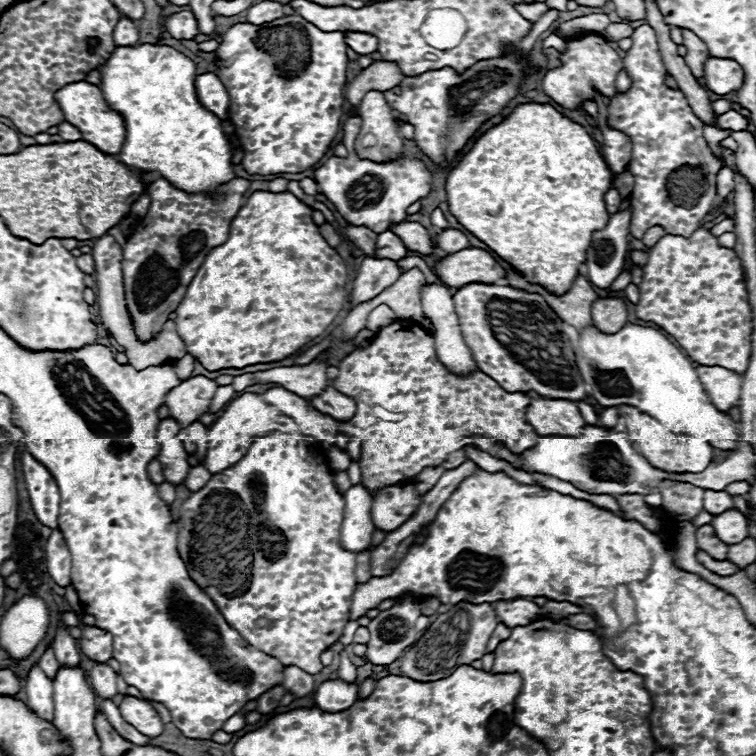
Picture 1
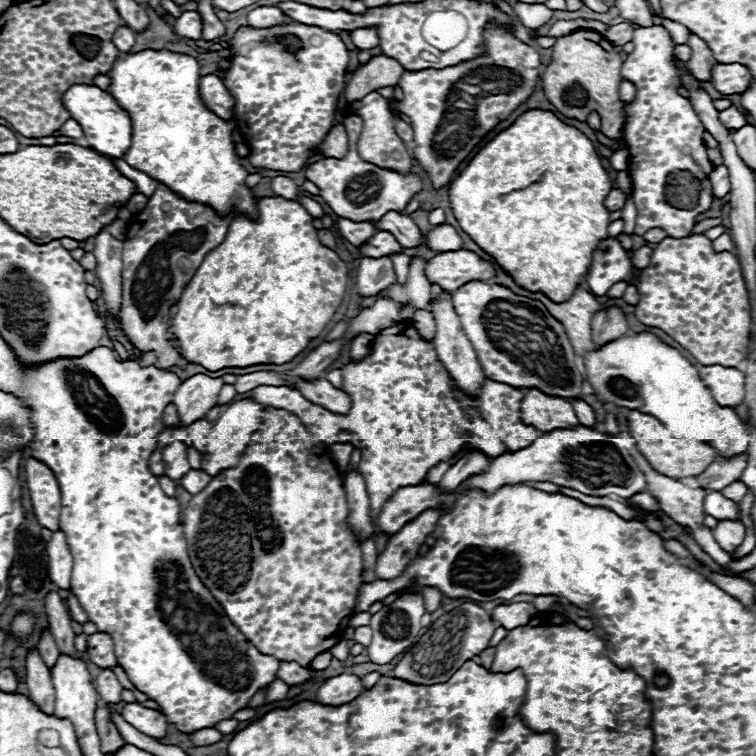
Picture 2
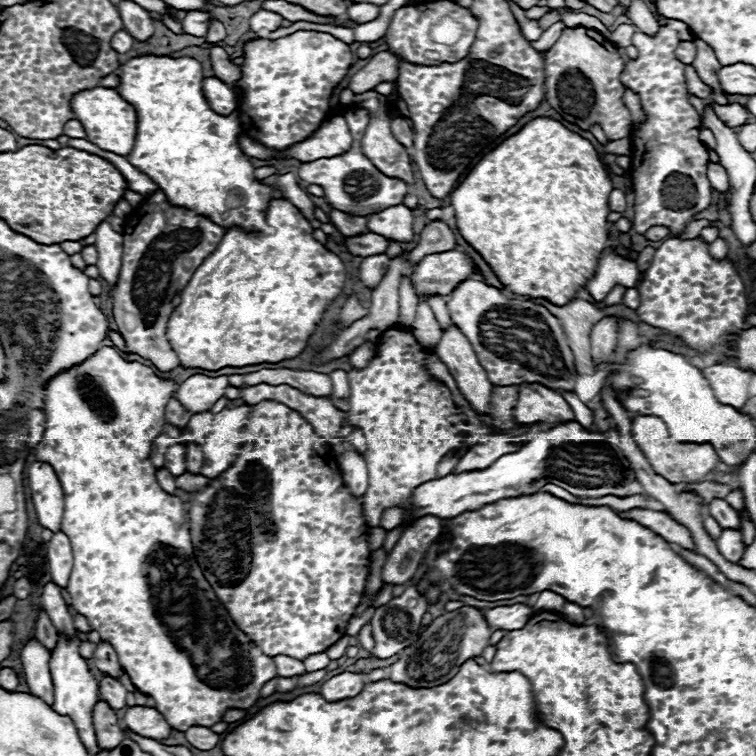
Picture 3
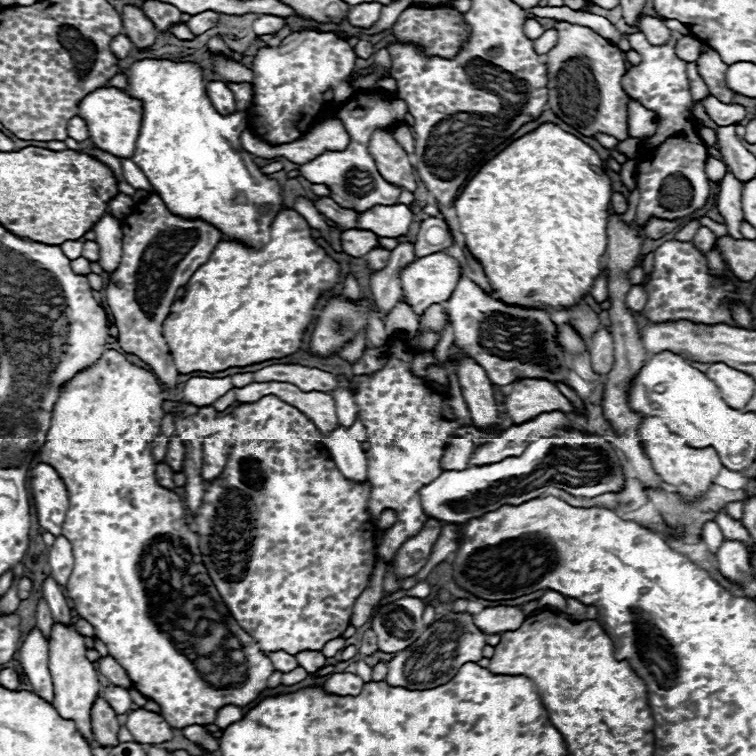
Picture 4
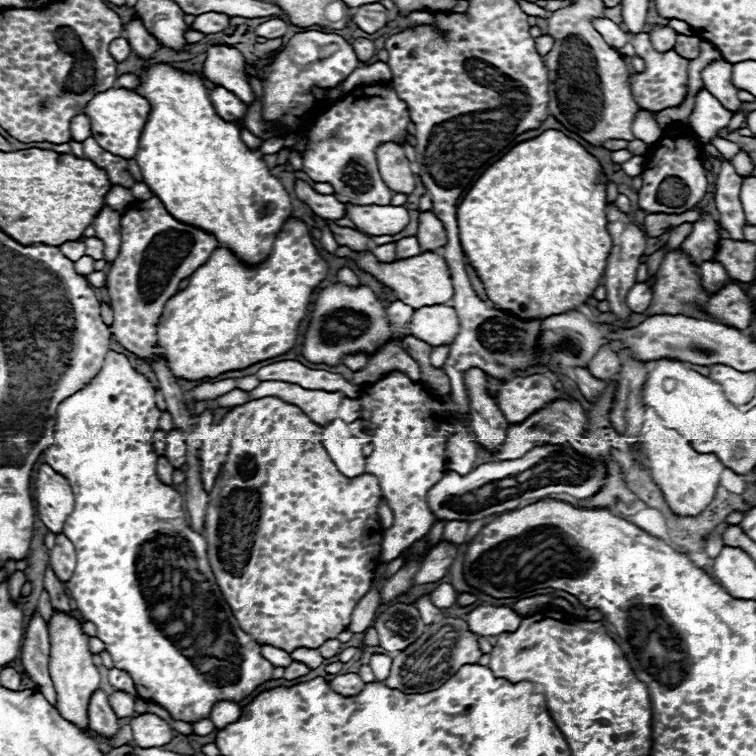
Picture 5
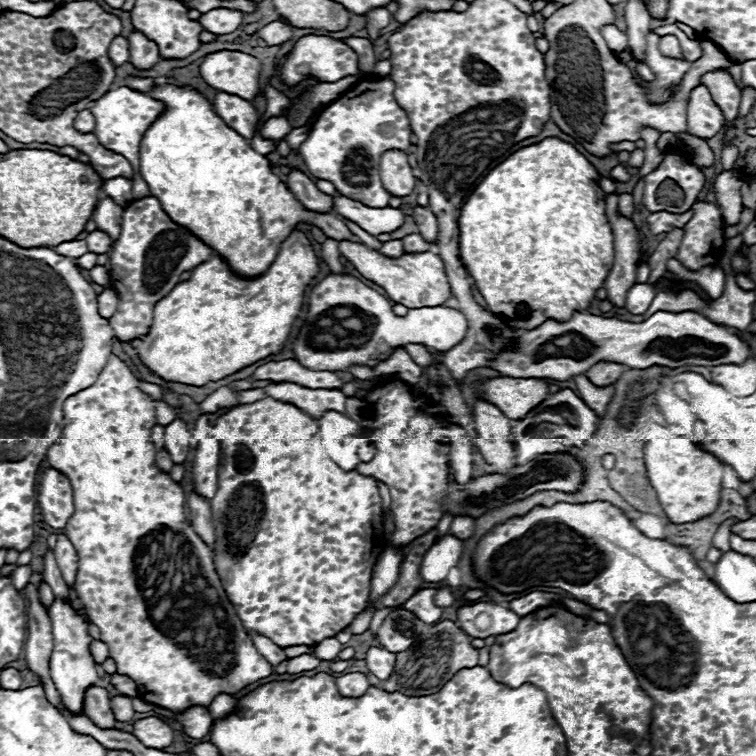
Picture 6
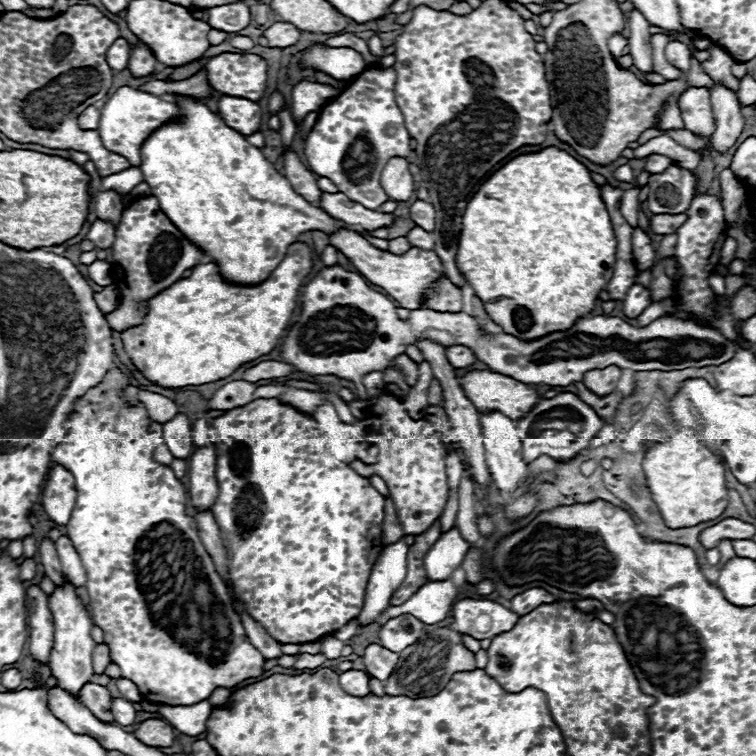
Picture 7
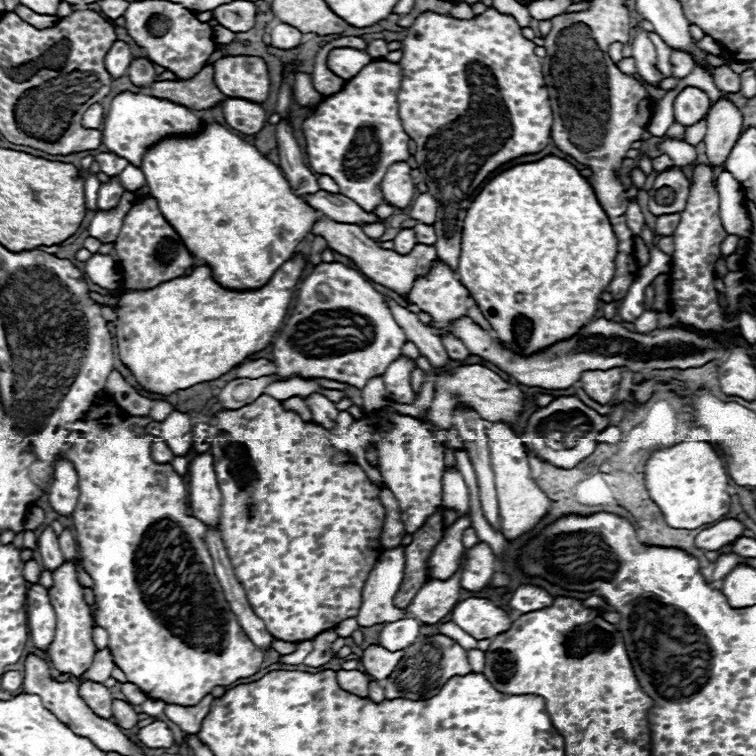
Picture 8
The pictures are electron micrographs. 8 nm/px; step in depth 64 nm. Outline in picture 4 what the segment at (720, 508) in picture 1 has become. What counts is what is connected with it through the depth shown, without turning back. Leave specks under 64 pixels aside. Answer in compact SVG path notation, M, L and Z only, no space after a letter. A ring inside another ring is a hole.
M722 510L722 512L718 514L716 524L720 526L720 530L722 530L722 534L724 534L726 540L740 540L740 542L744 542L748 548L754 546L754 542L752 542L752 538L750 538L748 530L744 528L744 524L742 524L740 520L732 520L732 518L726 514L726 510Z

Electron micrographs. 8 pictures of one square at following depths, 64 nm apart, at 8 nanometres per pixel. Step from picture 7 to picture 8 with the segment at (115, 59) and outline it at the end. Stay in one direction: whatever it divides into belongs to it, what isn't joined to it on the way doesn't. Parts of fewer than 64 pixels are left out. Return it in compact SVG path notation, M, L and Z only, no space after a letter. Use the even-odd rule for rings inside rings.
M116 40L112 44L112 48L108 50L108 54L104 58L104 66L106 66L108 74L112 74L112 78L124 76L128 66L130 66L130 62L132 62L132 52L130 52L128 44L120 42L120 40Z

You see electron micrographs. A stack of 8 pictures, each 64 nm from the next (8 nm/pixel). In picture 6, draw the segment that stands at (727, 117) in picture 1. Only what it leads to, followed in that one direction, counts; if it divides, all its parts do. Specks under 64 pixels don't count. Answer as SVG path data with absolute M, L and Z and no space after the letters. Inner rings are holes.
M696 86L690 92L688 106L686 106L686 118L688 118L688 134L698 138L712 138L720 132L724 124L724 116L720 108L714 104L710 92L706 86Z

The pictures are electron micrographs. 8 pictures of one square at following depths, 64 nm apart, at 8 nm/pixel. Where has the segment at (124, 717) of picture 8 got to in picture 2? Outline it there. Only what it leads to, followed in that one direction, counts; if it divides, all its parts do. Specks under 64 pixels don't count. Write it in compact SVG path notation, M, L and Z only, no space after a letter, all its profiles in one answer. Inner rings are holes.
M100 670L100 674L94 678L94 686L98 690L98 696L106 704L120 704L122 702L122 686L116 680L112 670Z

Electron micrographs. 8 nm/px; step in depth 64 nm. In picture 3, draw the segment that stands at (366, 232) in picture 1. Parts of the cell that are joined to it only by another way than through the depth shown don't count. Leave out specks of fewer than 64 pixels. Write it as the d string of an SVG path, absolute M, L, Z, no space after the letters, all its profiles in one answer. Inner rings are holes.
M330 206L330 218L332 218L332 224L334 224L344 236L368 232L368 228L366 228L366 218L364 218L364 216L352 216L352 214L340 212L340 210L336 210L336 208Z

